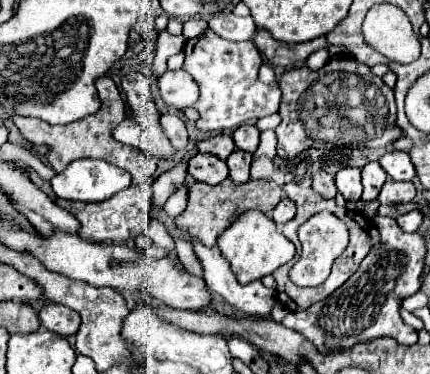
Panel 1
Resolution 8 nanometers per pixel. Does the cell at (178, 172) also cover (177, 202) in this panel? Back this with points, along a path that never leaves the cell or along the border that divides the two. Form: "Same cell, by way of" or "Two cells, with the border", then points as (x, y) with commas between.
Two cells, with the border (161, 207), (167, 202), (167, 199), (169, 199), (169, 197), (188, 179)

